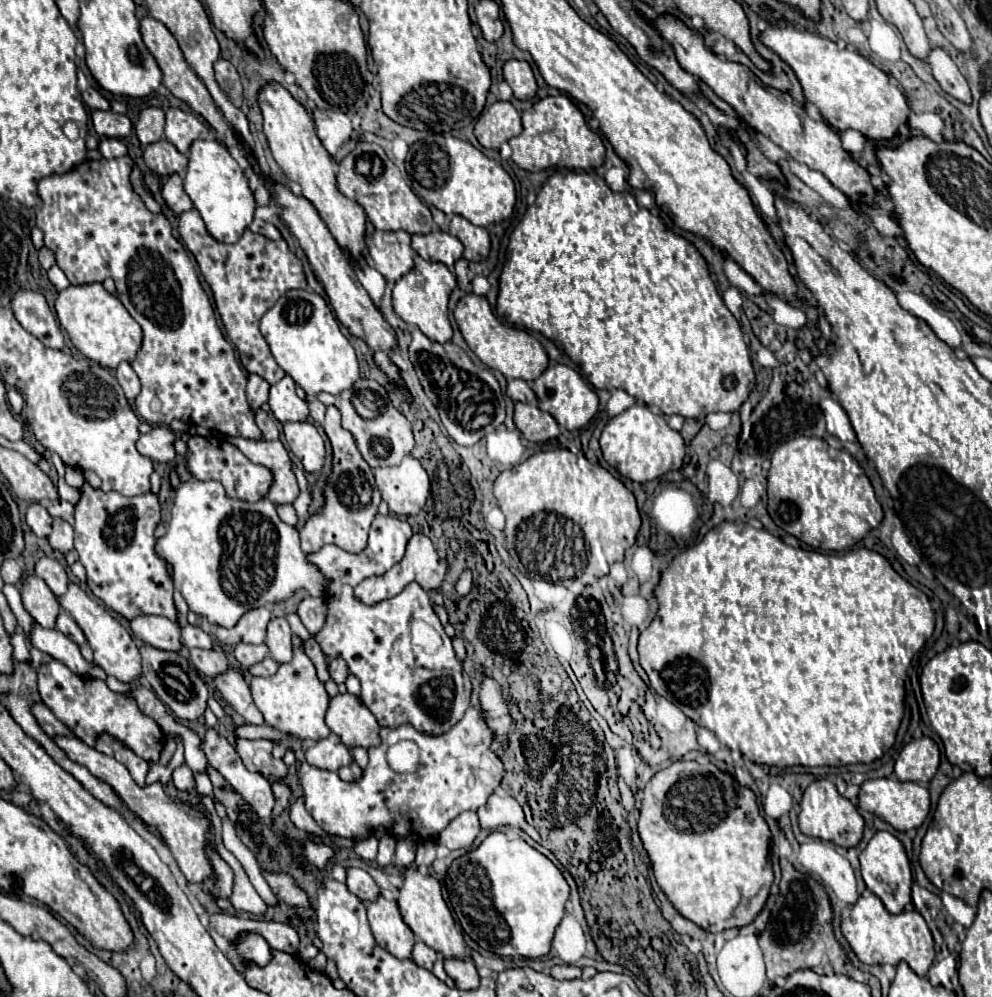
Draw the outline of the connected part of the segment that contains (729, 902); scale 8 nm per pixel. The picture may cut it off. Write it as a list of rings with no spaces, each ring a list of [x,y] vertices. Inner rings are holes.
[[[699,762],[671,764],[669,768],[657,772],[643,790],[643,806],[637,830],[645,844],[645,850],[649,852],[657,884],[667,894],[671,904],[679,910],[679,914],[705,928],[707,932],[721,932],[727,928],[741,928],[751,924],[763,910],[771,892],[771,832],[757,810],[755,794],[751,790],[743,790],[743,800],[751,802],[751,808],[737,808],[739,792],[731,774],[721,772],[713,764]],[[743,810],[751,810],[751,824],[743,820]]]

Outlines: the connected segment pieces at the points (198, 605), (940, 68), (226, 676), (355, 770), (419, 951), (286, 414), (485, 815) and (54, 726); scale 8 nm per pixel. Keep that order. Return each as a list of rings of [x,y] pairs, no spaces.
[[[193,478],[177,488],[167,534],[157,540],[155,548],[173,566],[175,588],[183,594],[189,608],[207,616],[211,624],[221,624],[225,628],[235,626],[247,610],[287,600],[299,588],[307,588],[311,596],[325,594],[323,574],[317,566],[305,560],[305,552],[299,546],[299,532],[277,516],[273,502],[269,498],[261,498],[259,502],[249,504],[227,498],[221,482],[215,480],[203,482]]]
[[[941,46],[931,48],[931,54],[927,56],[927,64],[931,66],[933,78],[941,84],[941,88],[947,94],[951,94],[953,98],[957,98],[965,104],[971,102],[971,92],[969,92],[967,80],[961,76],[961,72],[955,66],[953,58]]]
[[[229,666],[223,674],[217,674],[213,678],[213,684],[221,692],[221,696],[235,708],[235,712],[251,724],[263,724],[263,714],[257,710],[251,698],[251,690],[247,682],[243,680],[243,674]]]
[[[357,762],[349,764],[349,766],[343,766],[339,768],[339,776],[345,780],[345,782],[355,782],[361,778],[361,768],[357,766]]]
[[[417,940],[415,948],[413,948],[413,962],[419,964],[419,966],[423,966],[423,968],[427,968],[427,970],[431,970],[433,964],[435,964],[435,960],[437,960],[435,950],[431,950],[425,942]]]
[[[285,376],[277,384],[271,386],[269,392],[269,408],[279,422],[297,422],[307,420],[309,408],[307,402],[295,394],[295,382],[291,376]]]
[[[491,794],[491,798],[487,800],[485,806],[481,806],[477,810],[479,814],[479,822],[481,822],[481,828],[487,828],[487,830],[493,830],[497,826],[519,826],[523,828],[531,838],[533,838],[539,844],[542,843],[541,837],[537,830],[531,828],[527,822],[525,822],[525,814],[521,810],[521,806],[517,804],[515,798],[507,796],[507,794]]]
[[[35,704],[35,706],[31,708],[31,712],[35,714],[39,726],[41,726],[51,738],[55,738],[55,736],[73,736],[71,730],[67,730],[67,726],[63,726],[63,722],[59,722],[59,720],[55,718],[55,714],[53,714],[47,706]]]

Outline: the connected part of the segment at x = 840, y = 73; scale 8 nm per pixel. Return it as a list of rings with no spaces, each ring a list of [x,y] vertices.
[[[773,24],[771,30],[761,34],[761,42],[793,68],[807,100],[821,110],[831,126],[837,126],[839,130],[859,130],[865,138],[881,142],[893,140],[899,134],[899,126],[909,124],[911,110],[899,86],[891,84],[889,76],[861,54],[837,50],[835,42],[799,30],[793,24]]]

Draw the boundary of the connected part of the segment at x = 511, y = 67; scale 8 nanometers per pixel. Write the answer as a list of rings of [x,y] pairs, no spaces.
[[[509,60],[503,66],[505,82],[513,88],[515,98],[531,100],[537,94],[537,82],[533,76],[533,68],[525,60]]]

